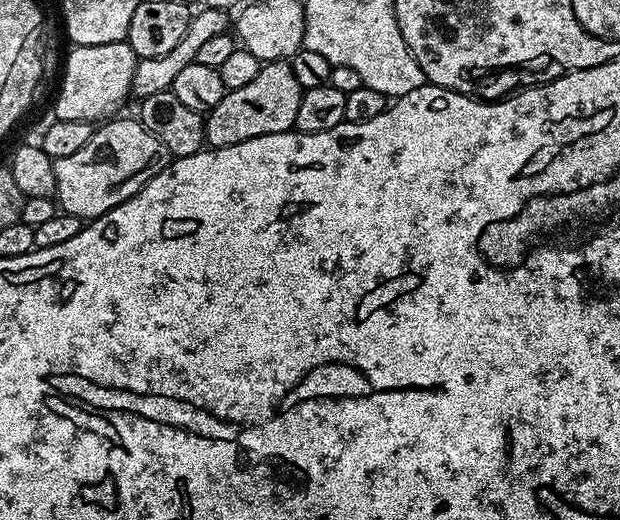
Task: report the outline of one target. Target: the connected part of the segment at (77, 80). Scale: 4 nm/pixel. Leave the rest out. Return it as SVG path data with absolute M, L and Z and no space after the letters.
M123 40L102 46L76 46L71 50L73 52L64 64L64 81L56 96L55 119L100 122L115 117L124 99L132 96L132 79L137 62L134 50Z

